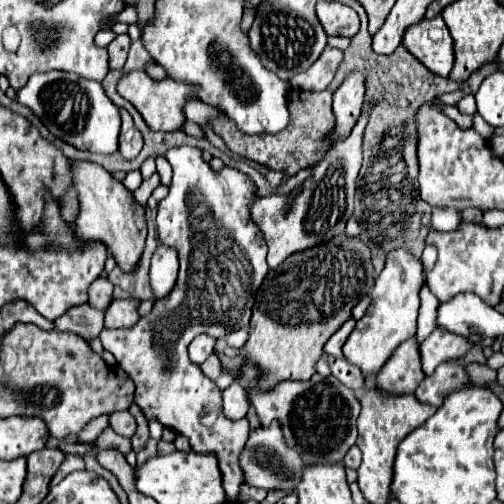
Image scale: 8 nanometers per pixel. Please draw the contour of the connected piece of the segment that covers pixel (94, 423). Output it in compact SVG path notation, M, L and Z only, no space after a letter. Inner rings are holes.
M102 415L102 417L98 417L98 419L93 419L78 435L75 439L76 443L88 443L90 441L95 440L99 434L108 427L108 423L106 423L106 419L108 419L108 415Z

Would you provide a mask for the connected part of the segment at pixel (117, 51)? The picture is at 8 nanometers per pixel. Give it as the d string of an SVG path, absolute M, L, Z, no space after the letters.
M118 35L110 45L108 45L108 53L110 53L110 69L122 69L126 63L130 51L130 37L128 35Z

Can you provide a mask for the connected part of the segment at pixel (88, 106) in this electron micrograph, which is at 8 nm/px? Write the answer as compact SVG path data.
M64 71L34 73L26 87L18 91L18 101L30 107L50 129L50 133L64 143L90 153L112 155L118 151L120 113L116 105L106 97L100 83Z

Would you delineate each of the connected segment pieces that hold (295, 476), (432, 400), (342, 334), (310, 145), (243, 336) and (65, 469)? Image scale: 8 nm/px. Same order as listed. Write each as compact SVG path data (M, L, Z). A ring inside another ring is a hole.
M272 421L270 427L260 427L248 435L248 441L238 457L238 463L244 473L242 483L246 483L250 487L260 487L266 491L284 491L284 493L296 491L296 485L298 485L298 481L302 477L302 469L304 469L300 455L286 445L278 421Z
M442 363L436 367L434 375L426 377L418 389L414 391L414 397L420 403L428 403L432 407L440 407L444 403L444 399L458 389L464 389L472 385L472 381L468 379L468 371L464 365L456 365L456 363Z
M348 319L330 339L328 339L328 343L324 345L324 353L326 355L332 355L332 357L344 357L342 355L342 345L344 345L344 341L348 339L348 335L352 333L352 329L354 329L354 319Z
M290 89L290 93L288 93L288 111L290 111L290 123L288 123L280 133L274 133L274 135L270 135L270 133L260 133L260 135L242 133L242 131L236 127L236 123L230 121L224 113L220 113L220 115L214 117L214 119L210 119L208 125L214 129L216 135L220 135L220 137L224 139L224 143L228 145L228 149L230 149L232 153L236 153L236 155L240 155L240 157L246 157L246 159L250 159L250 161L254 161L254 163L260 163L260 165L264 165L264 167L268 167L268 169L284 171L284 179L282 179L282 183L284 183L286 179L290 179L290 177L296 175L298 171L314 167L314 165L324 157L324 153L326 153L326 149L328 149L328 145L324 143L324 139L332 133L332 129L334 129L334 125L336 125L334 113L332 113L332 91L330 91L330 89L326 89L326 91Z
M242 329L242 331L232 331L230 335L226 335L226 343L228 343L230 347L236 347L236 349L242 349L244 343L246 343L246 339L248 339L248 331L246 331L246 329Z
M66 455L66 459L62 461L58 473L56 473L54 479L52 479L52 485L60 483L68 473L72 473L72 471L82 471L82 469L84 469L84 459L82 459L82 457L78 457L78 455Z

